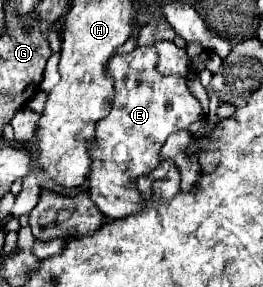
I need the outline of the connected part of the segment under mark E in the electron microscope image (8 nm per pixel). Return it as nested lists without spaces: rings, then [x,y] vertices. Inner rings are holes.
[[[141,46],[129,54],[115,54],[111,60],[111,70],[115,70],[115,100],[111,112],[101,118],[95,128],[89,190],[97,208],[113,220],[135,214],[143,208],[145,198],[137,190],[135,180],[149,176],[161,164],[159,152],[165,140],[173,132],[185,130],[195,120],[205,118],[199,100],[187,86],[187,78],[179,74],[163,76],[155,66],[157,52],[153,46]]]

